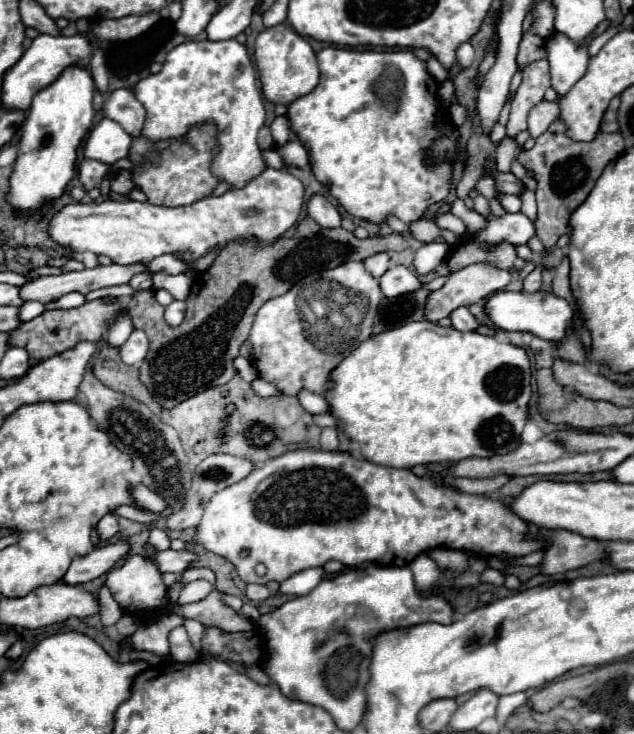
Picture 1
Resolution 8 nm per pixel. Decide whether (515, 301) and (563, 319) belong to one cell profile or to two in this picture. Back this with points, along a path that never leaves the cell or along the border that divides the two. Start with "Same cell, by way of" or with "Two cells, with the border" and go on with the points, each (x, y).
Same cell, by way of (554, 319)

